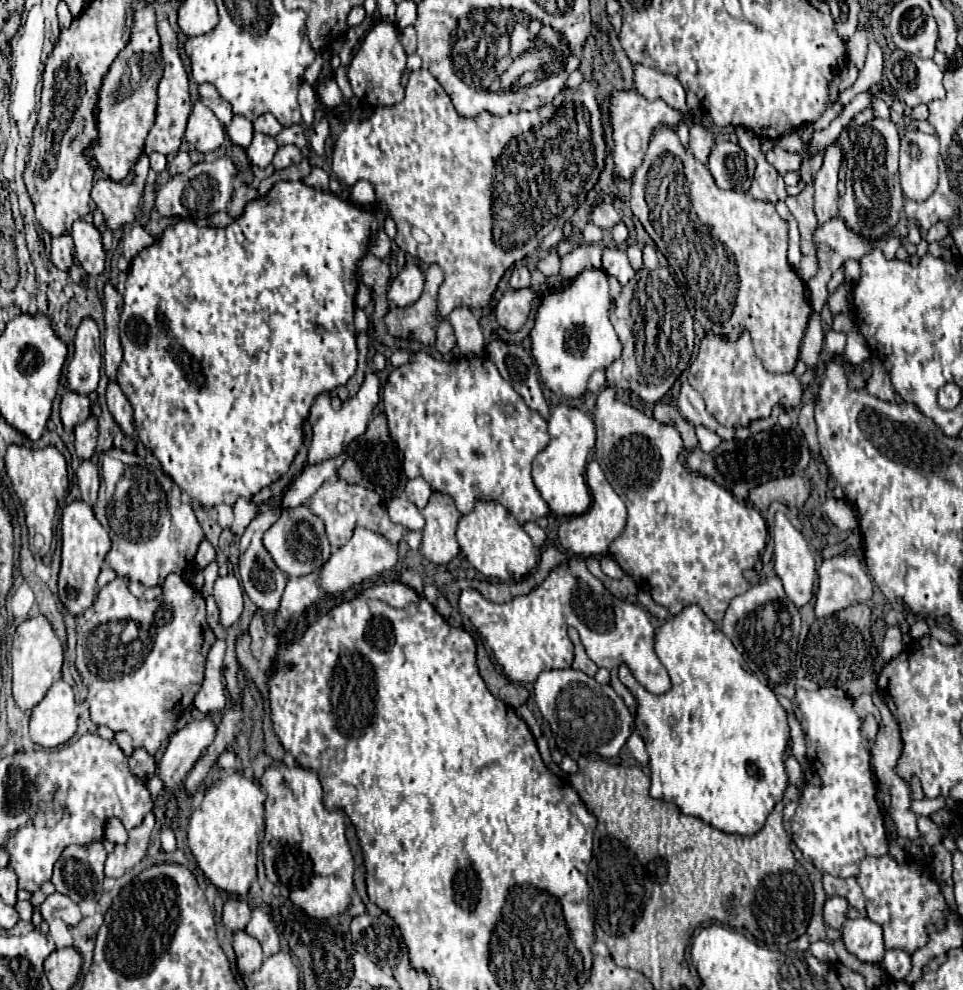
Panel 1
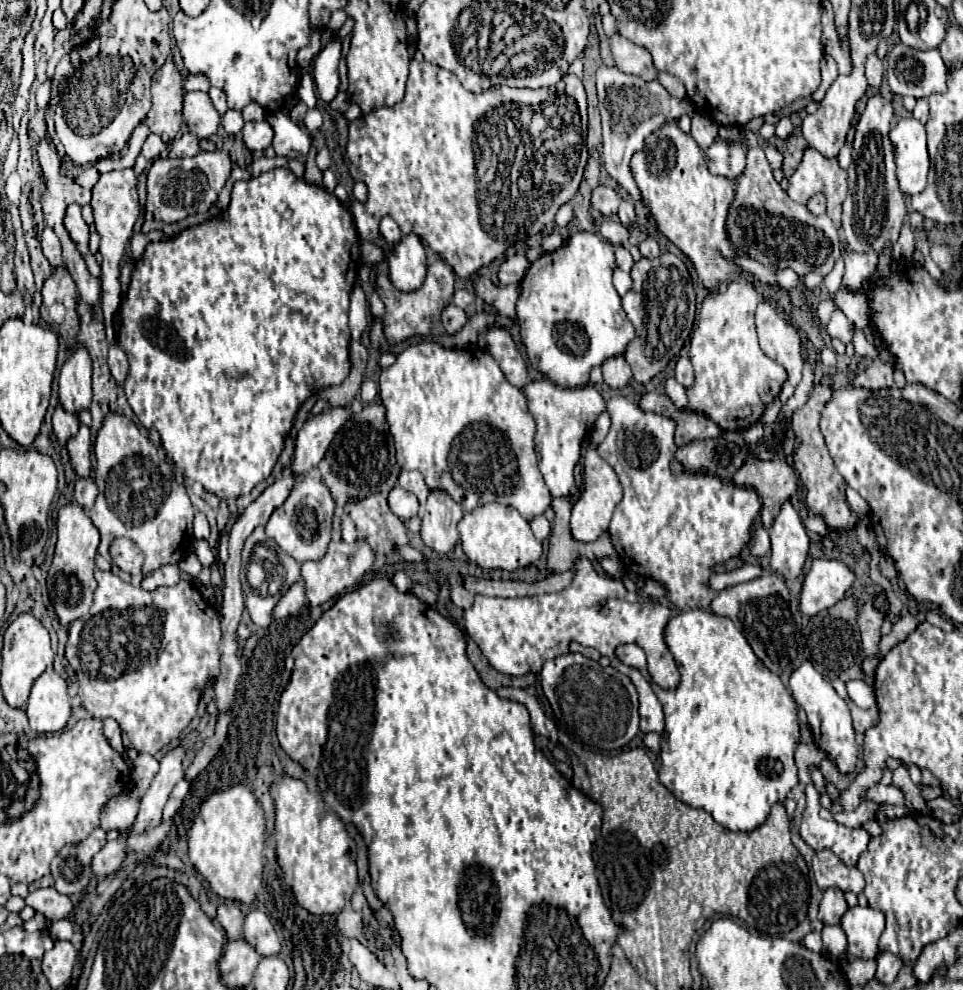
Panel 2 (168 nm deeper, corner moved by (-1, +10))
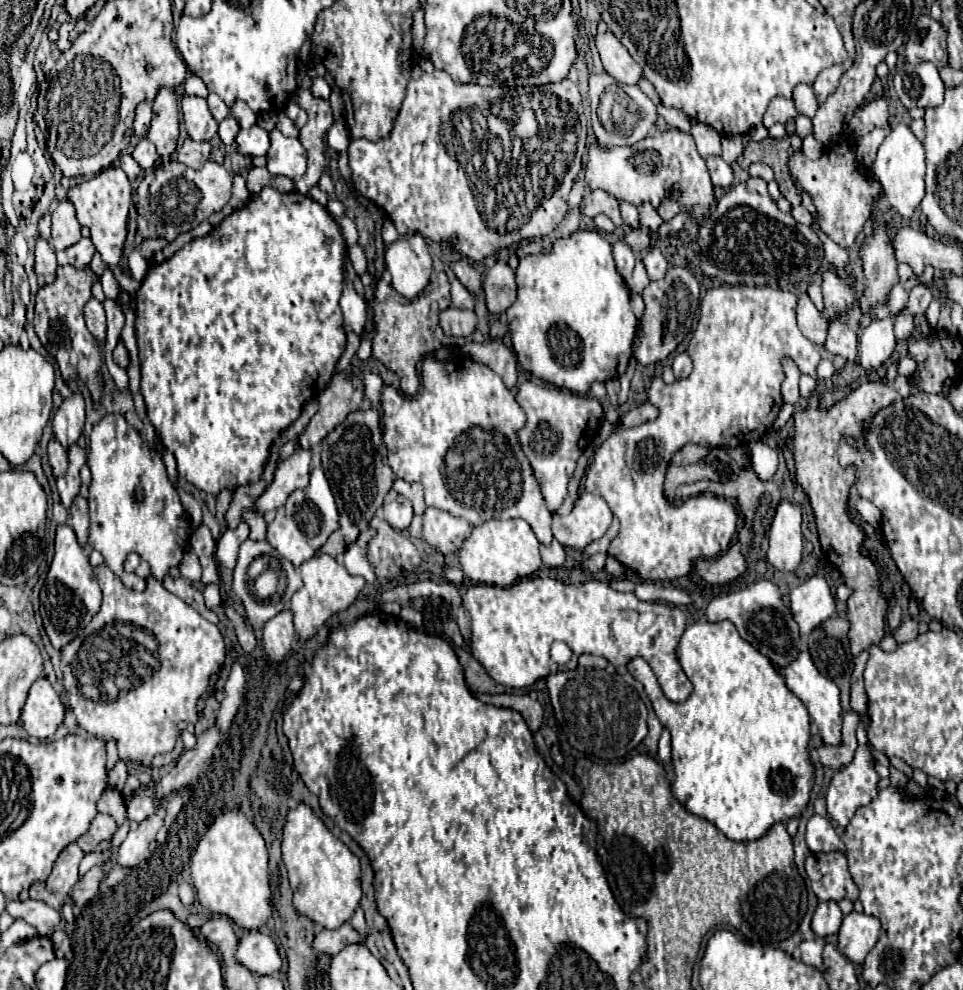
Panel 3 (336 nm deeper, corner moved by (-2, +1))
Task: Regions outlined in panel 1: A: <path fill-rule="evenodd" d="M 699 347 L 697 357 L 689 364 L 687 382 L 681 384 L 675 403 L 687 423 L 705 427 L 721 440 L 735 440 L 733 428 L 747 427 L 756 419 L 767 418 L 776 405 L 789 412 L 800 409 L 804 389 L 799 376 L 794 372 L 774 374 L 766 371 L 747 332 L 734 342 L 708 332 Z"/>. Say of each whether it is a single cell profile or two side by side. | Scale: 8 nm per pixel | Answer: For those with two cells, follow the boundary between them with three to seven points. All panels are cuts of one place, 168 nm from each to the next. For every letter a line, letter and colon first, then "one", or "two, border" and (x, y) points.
A: two, border (686, 382), (699, 393), (704, 401), (705, 408), (720, 423), (731, 429)

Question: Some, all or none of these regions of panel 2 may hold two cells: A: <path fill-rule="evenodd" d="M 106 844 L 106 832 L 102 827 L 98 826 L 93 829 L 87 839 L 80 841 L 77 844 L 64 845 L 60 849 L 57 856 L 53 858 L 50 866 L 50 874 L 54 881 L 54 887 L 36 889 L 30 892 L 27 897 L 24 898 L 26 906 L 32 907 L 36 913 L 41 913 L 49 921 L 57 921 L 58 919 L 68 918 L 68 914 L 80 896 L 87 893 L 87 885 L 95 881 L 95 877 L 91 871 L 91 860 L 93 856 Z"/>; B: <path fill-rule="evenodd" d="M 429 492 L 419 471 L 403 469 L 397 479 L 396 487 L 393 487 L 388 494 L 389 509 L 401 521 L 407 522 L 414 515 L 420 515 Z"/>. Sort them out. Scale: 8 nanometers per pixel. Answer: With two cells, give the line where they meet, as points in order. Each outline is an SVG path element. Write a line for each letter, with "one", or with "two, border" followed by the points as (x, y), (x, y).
A: two, border (54, 885), (60, 892), (67, 894), (75, 902)
B: two, border (396, 484), (412, 492), (422, 507)

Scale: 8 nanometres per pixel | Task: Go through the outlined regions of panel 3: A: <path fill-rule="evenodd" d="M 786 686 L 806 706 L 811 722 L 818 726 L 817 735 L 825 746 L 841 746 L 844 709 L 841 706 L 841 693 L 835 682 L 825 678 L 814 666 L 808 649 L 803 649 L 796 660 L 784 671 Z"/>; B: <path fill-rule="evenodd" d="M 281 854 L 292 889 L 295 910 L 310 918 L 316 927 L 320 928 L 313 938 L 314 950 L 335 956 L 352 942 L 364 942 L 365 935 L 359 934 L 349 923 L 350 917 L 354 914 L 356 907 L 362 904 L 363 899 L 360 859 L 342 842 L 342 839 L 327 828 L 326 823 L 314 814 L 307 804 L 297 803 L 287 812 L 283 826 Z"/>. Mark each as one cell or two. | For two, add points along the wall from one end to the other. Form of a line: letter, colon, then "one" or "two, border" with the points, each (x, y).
A: one
B: two, border (348, 922), (346, 921), (333, 929), (320, 928)

